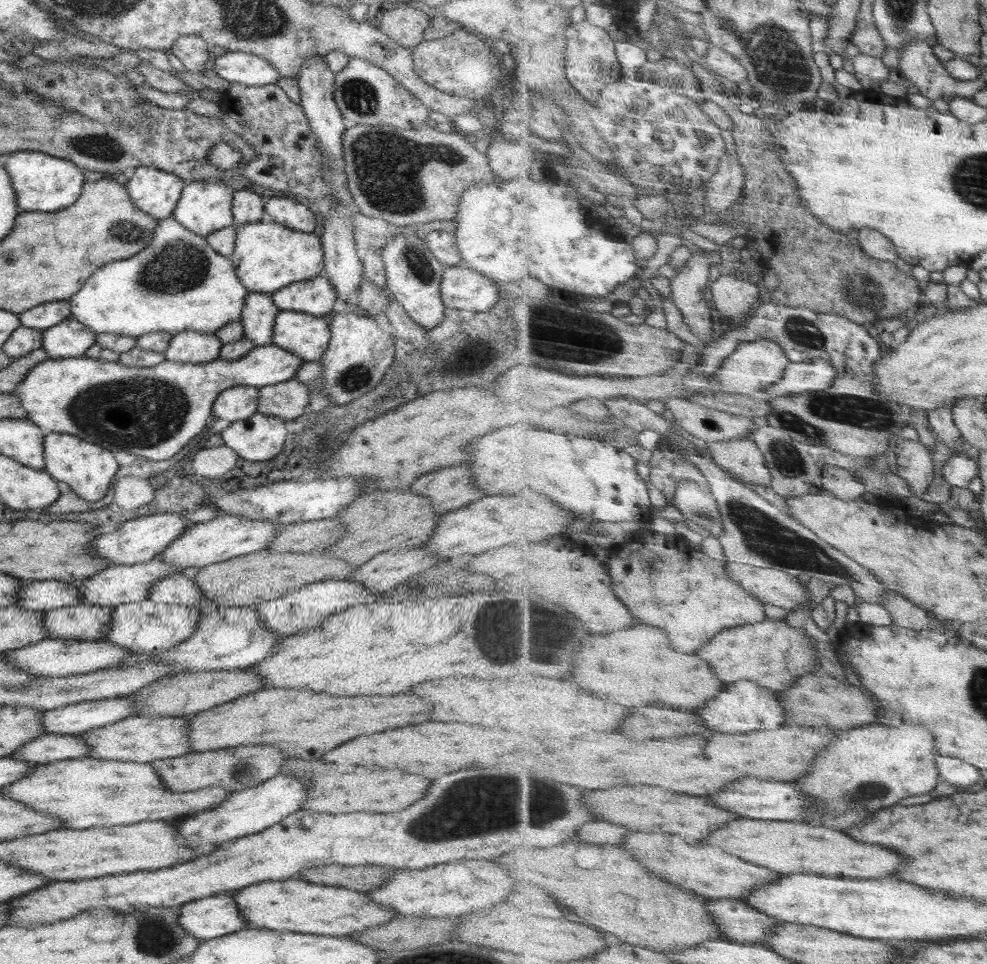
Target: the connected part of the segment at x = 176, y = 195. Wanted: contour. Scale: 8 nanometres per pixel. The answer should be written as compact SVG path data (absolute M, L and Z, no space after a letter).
M140 166L137 168L138 170L134 171L133 176L125 180L124 183L134 206L157 219L172 217L174 208L176 208L176 204L180 200L182 189L187 182L176 175L154 167Z

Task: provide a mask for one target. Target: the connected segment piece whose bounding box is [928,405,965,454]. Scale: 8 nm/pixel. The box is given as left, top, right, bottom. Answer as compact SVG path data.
M944 405L928 412L928 417L933 427L933 432L940 437L942 441L956 447L958 453L965 453L964 436L961 428L958 426L954 416L953 408L944 407Z

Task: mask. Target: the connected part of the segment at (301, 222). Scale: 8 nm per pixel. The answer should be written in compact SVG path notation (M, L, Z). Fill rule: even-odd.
M286 196L270 198L264 204L264 210L266 218L278 224L300 232L314 233L317 218L307 207L306 201L296 198L294 202L294 200L288 200Z

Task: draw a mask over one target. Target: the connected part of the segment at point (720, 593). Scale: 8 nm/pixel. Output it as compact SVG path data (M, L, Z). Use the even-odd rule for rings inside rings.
M648 527L635 539L611 550L608 564L613 575L613 587L618 590L622 600L626 600L626 606L630 607L639 622L652 622L652 626L672 630L670 638L674 640L680 652L694 654L726 629L758 624L767 619L766 603L754 596L750 589L746 589L736 579L732 579L729 569L726 568L728 566L726 561L722 562L708 556L700 546L690 543L690 540L682 536L661 534Z

